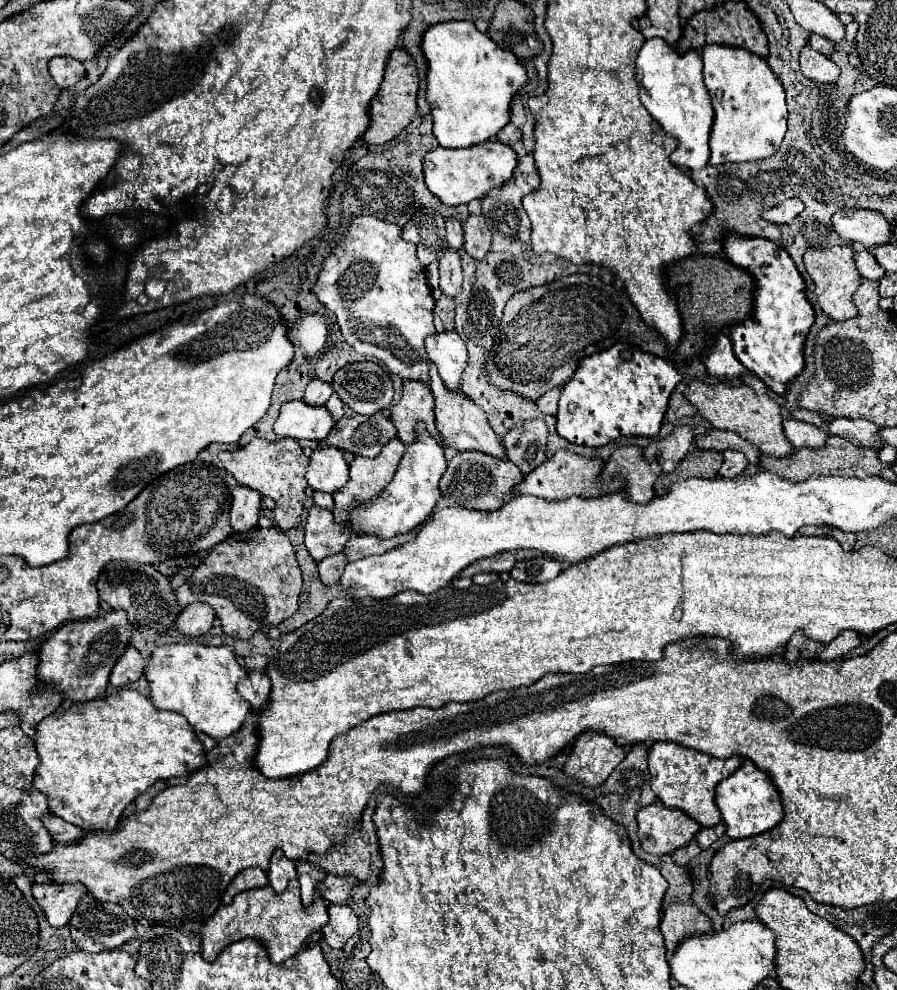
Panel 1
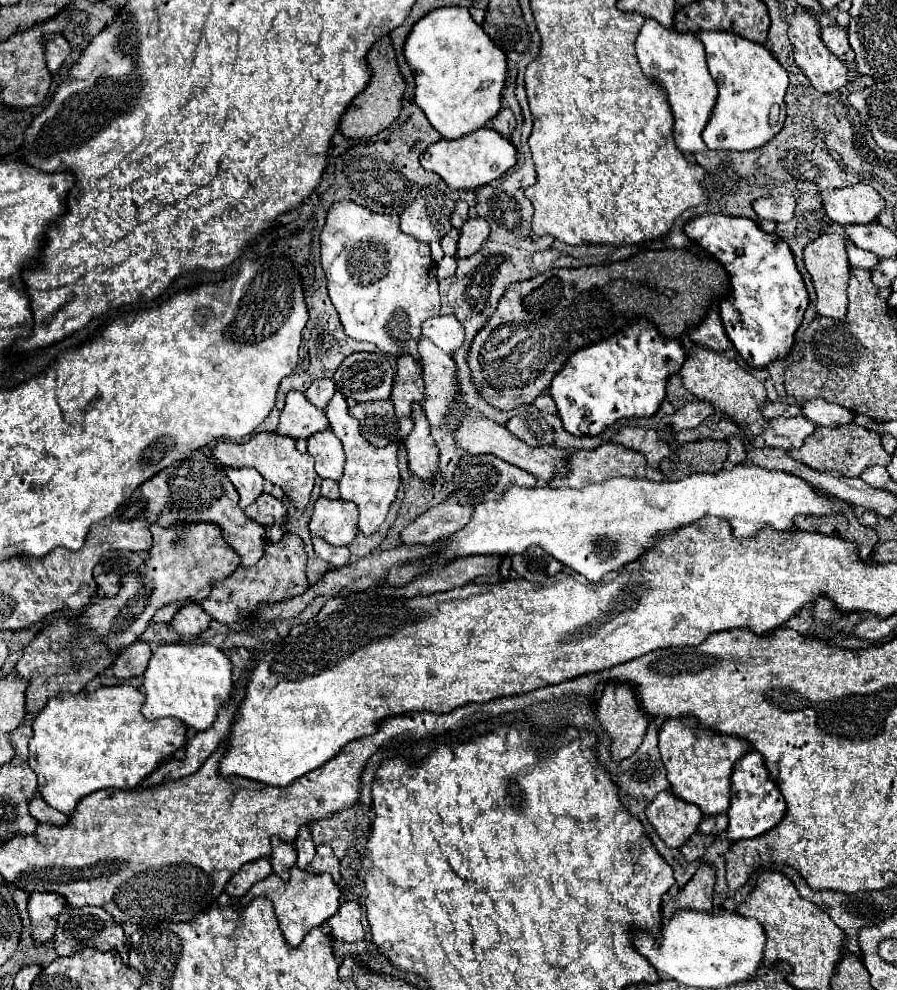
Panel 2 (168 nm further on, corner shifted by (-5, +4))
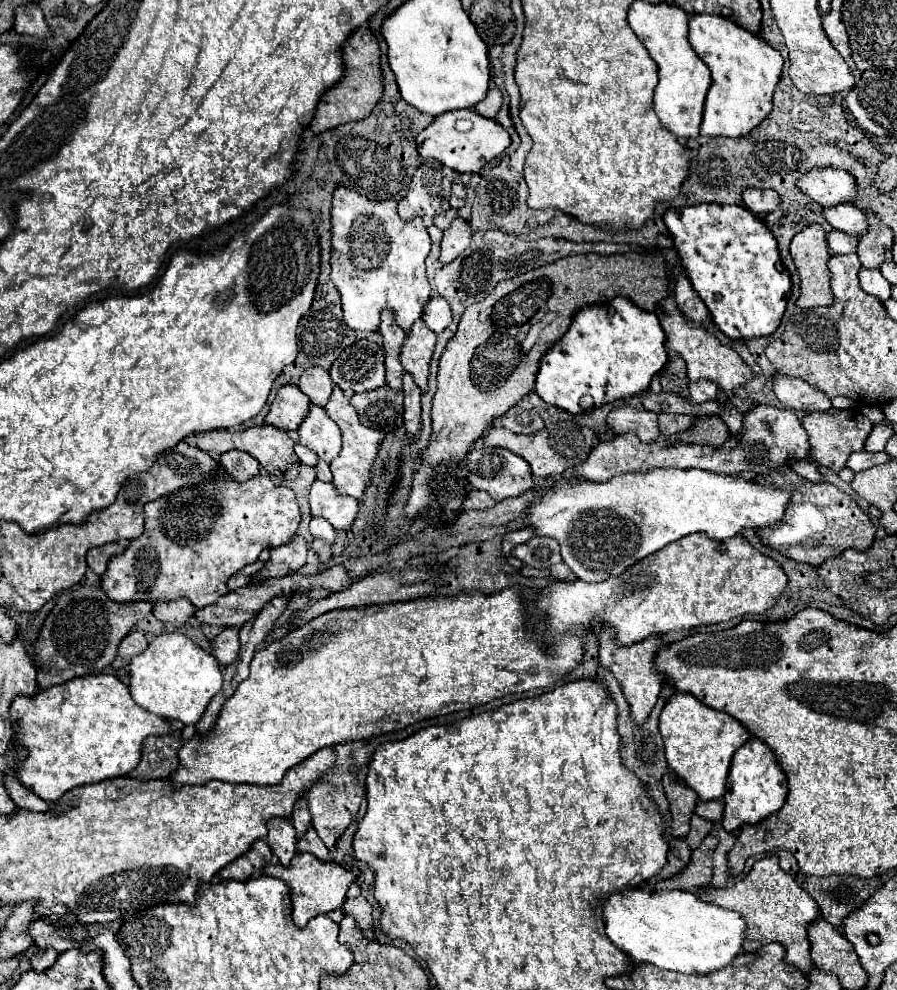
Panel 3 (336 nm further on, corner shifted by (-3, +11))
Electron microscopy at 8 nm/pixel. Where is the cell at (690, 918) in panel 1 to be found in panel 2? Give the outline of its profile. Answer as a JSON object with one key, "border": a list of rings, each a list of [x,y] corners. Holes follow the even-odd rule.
{"border":[[[700,864],[698,872],[692,880],[662,906],[662,916],[666,920],[672,918],[678,910],[696,910],[696,912],[712,912],[712,892],[714,892],[714,868]]]}

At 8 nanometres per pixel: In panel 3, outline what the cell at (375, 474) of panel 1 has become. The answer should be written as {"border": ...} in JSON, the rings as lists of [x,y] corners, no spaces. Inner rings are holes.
{"border":[[[334,385],[330,401],[328,401],[328,405],[324,409],[330,415],[330,419],[338,423],[338,427],[342,431],[342,449],[340,449],[338,457],[330,463],[330,469],[332,469],[332,475],[334,475],[332,483],[338,489],[338,493],[352,495],[354,499],[360,501],[362,495],[364,495],[364,489],[366,489],[366,485],[370,481],[370,467],[372,467],[372,463],[376,459],[380,441],[382,441],[382,433],[376,431],[376,429],[364,427],[358,421],[356,409],[350,405],[350,401],[344,397],[344,393],[342,393],[342,389],[338,385]]]}

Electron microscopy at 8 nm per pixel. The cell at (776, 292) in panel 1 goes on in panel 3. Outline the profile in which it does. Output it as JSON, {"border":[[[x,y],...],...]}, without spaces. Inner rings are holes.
{"border":[[[700,203],[668,209],[664,223],[674,239],[682,267],[710,311],[716,327],[730,339],[770,335],[778,329],[790,295],[790,273],[780,261],[770,229],[742,205]]]}

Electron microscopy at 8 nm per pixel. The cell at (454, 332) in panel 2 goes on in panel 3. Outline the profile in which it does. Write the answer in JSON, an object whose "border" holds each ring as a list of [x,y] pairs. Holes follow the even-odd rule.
{"border":[[[432,295],[422,311],[422,321],[436,333],[444,331],[452,323],[452,311],[444,297]]]}

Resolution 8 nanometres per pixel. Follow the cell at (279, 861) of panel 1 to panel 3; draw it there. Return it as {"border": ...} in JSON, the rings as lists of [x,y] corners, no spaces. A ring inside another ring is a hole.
{"border":[[[274,817],[266,823],[268,827],[268,835],[266,835],[266,843],[270,845],[272,853],[278,855],[280,863],[284,867],[290,865],[290,859],[296,855],[296,831],[294,825],[290,823],[290,819],[284,817]]]}

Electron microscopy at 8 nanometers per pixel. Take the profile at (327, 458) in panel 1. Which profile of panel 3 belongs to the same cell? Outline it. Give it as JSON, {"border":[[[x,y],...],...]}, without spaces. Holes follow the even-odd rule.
{"border":[[[310,403],[310,411],[298,427],[300,443],[312,449],[322,461],[330,463],[340,451],[340,429],[328,417],[324,407]]]}

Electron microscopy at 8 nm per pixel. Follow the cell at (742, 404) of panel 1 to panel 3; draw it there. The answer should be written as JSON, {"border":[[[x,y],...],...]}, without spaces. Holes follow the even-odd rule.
{"border":[[[662,311],[662,313],[660,313],[660,323],[662,323],[664,335],[666,335],[666,345],[686,361],[688,379],[690,379],[690,381],[710,379],[710,381],[718,383],[718,385],[722,387],[722,391],[724,391],[728,397],[732,397],[732,391],[734,391],[736,387],[740,387],[740,385],[744,385],[744,383],[748,383],[748,381],[752,379],[750,367],[740,359],[740,355],[738,355],[732,347],[722,345],[722,343],[720,343],[712,333],[708,333],[704,327],[686,321],[686,317],[684,317],[680,311],[674,311],[674,313]]]}

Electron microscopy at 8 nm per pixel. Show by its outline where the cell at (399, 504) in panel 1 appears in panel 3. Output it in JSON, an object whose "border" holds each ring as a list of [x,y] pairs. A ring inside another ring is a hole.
{"border":[[[404,371],[404,387],[402,387],[402,395],[404,395],[404,423],[408,433],[416,435],[420,431],[420,387],[414,383],[412,375]]]}

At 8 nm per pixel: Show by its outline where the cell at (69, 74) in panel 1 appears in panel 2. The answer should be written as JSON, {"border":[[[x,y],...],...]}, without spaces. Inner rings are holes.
{"border":[[[50,36],[46,42],[46,62],[48,62],[48,70],[52,74],[60,72],[60,68],[64,66],[64,60],[72,54],[72,46],[64,36]]]}

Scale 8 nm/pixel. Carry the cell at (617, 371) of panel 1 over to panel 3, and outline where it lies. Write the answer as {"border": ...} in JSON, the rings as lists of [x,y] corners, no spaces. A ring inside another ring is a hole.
{"border":[[[614,297],[604,305],[586,305],[574,315],[566,335],[542,355],[534,391],[548,405],[580,413],[582,395],[590,395],[594,405],[604,405],[644,393],[652,375],[666,365],[666,359],[658,315],[636,307],[624,297]]]}

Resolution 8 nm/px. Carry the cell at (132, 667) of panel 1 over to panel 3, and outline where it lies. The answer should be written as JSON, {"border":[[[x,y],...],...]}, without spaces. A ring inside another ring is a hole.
{"border":[[[136,629],[136,631],[130,631],[130,633],[122,639],[122,643],[120,643],[120,647],[118,647],[118,657],[114,659],[112,667],[114,667],[114,669],[126,667],[126,665],[130,663],[130,659],[132,659],[134,655],[140,655],[146,647],[148,647],[148,641],[146,641],[144,631],[138,631],[138,629]]]}

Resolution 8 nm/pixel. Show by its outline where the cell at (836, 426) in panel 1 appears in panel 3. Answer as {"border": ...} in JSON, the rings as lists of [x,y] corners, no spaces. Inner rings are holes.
{"border":[[[774,373],[774,383],[772,383],[774,395],[782,405],[788,409],[796,411],[828,411],[832,407],[830,399],[822,395],[822,391],[814,391],[804,379],[800,377],[790,377],[784,373]]]}

